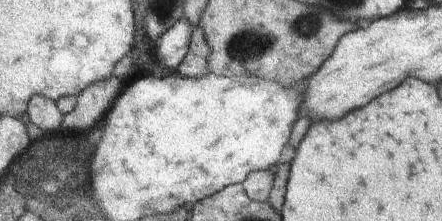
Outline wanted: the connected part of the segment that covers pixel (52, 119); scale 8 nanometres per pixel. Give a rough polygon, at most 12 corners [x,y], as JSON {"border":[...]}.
{"border":[[32,97],[27,119],[48,134],[65,117],[57,102]]}

